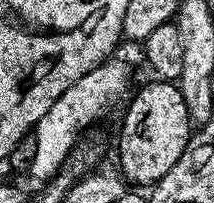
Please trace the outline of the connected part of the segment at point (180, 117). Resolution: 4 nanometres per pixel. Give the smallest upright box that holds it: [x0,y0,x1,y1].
[117,79,193,187]

